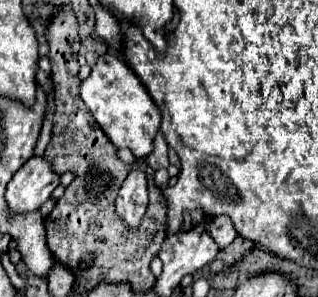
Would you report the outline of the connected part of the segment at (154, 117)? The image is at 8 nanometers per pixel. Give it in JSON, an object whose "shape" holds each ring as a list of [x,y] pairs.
{"shape":[[[114,54],[100,56],[92,66],[90,76],[80,84],[80,96],[116,148],[130,148],[136,158],[148,156],[152,152],[152,140],[160,130],[162,112],[150,98],[140,78],[120,58]]]}

